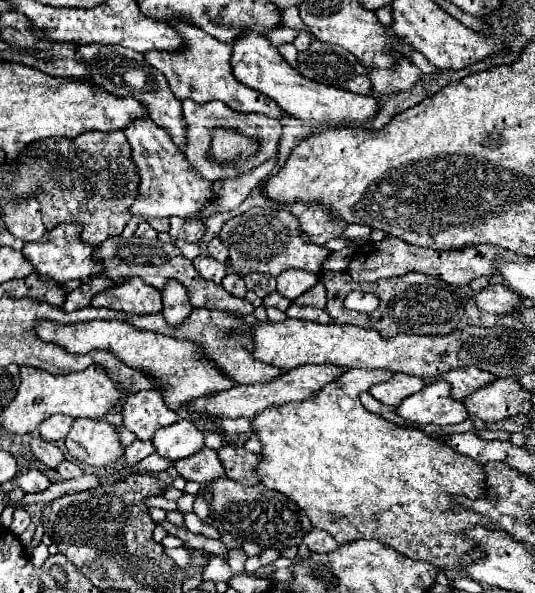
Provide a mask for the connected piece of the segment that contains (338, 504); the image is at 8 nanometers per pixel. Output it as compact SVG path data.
M350 368L338 382L324 386L314 398L304 402L288 402L284 406L270 406L260 412L252 420L252 430L258 434L264 448L256 474L262 478L264 486L286 494L310 516L312 526L316 528L304 536L304 544L316 554L328 554L340 544L374 538L412 560L430 562L444 572L458 570L462 558L476 546L476 542L466 536L466 530L472 526L498 530L492 520L464 508L456 500L456 496L466 496L470 500L486 496L484 468L476 460L458 454L444 442L426 436L422 430L402 428L368 412L358 396L368 391L372 384L384 382L390 376L390 370Z

